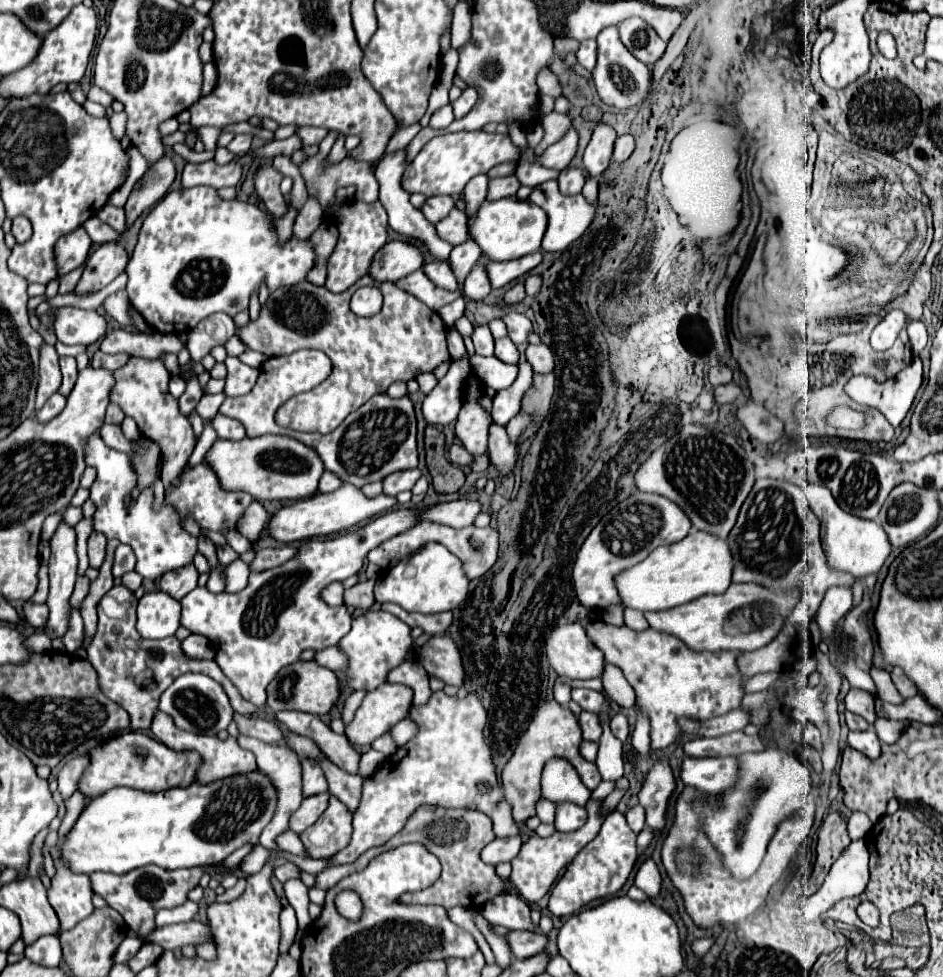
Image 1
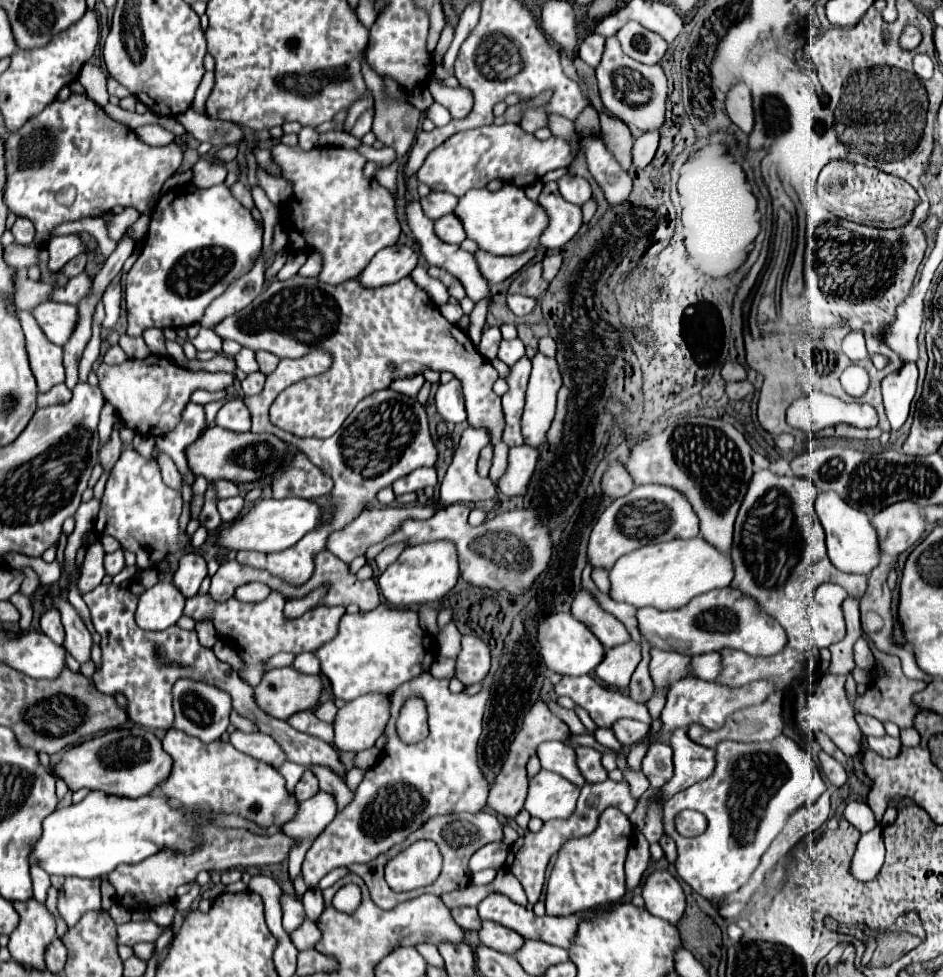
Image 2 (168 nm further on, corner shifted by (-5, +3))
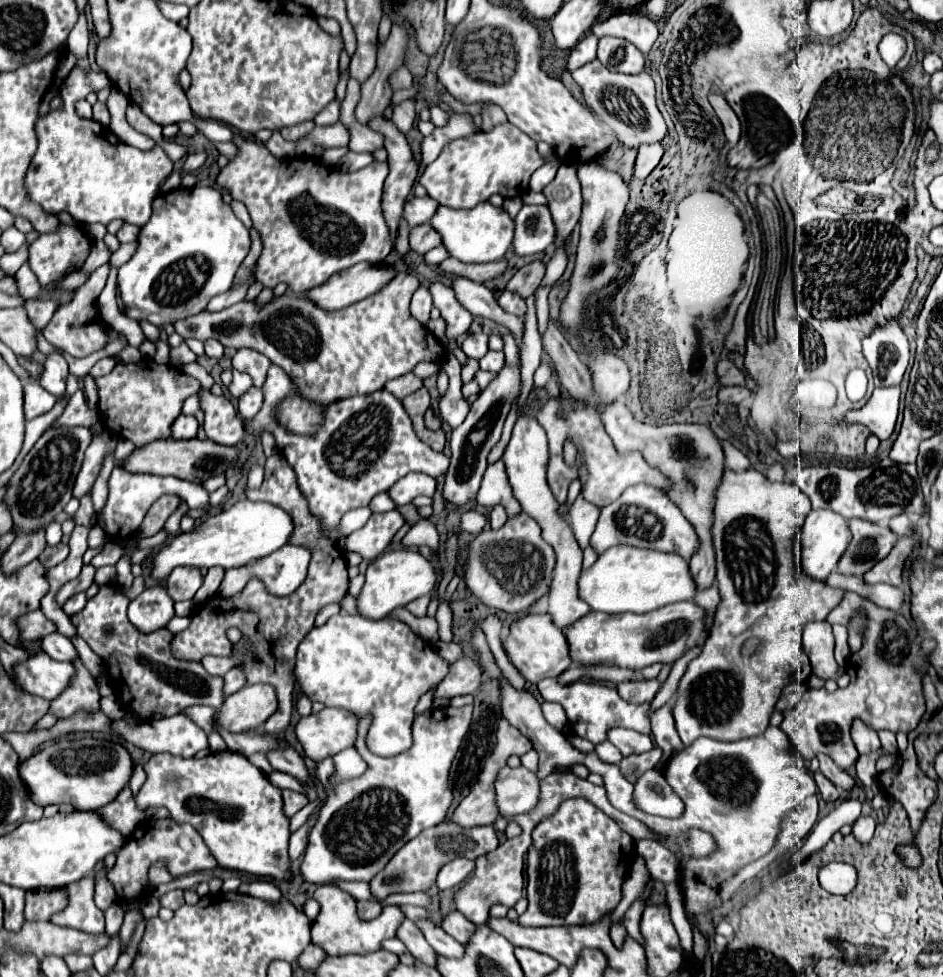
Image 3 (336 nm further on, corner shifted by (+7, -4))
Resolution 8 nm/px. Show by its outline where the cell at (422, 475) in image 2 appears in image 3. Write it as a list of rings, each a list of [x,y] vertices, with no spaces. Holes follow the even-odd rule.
[[[408,474],[404,476],[402,480],[398,480],[390,490],[390,498],[402,506],[402,504],[410,504],[416,496],[424,494],[424,496],[434,496],[436,492],[436,480],[432,476],[426,476],[426,474]]]

